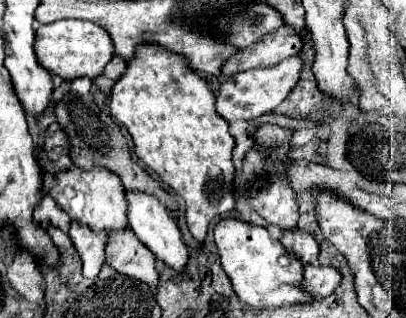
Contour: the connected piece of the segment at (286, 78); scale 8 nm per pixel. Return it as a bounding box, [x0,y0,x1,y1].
[217,56,303,122]

